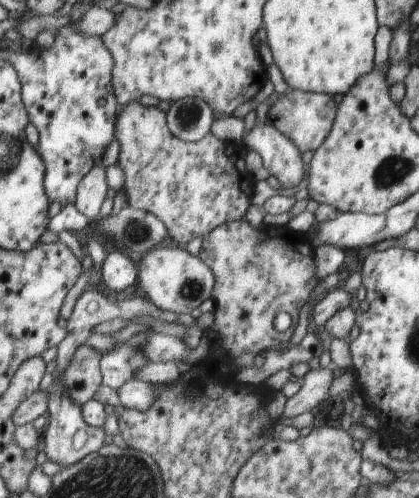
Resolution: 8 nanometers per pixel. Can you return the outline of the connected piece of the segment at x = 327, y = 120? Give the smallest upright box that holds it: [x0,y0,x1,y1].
[269,89,337,153]

